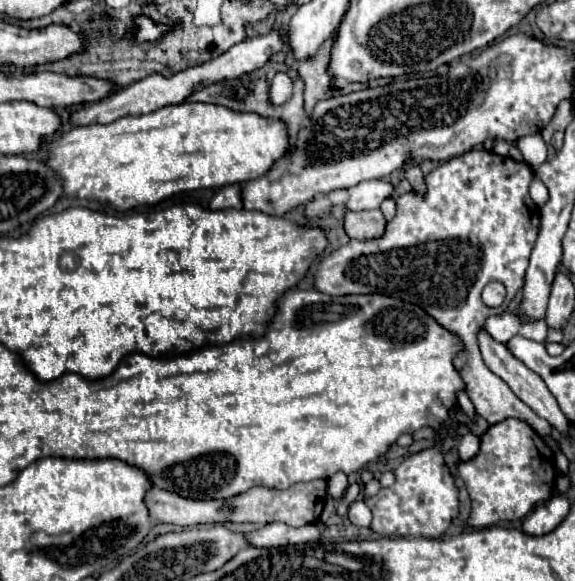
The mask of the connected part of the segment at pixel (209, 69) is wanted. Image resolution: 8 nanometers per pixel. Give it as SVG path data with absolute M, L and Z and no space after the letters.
M272 28L270 32L262 34L262 36L256 36L256 38L246 38L244 42L232 46L228 52L224 52L222 56L206 62L206 64L200 64L200 66L192 66L184 72L178 72L174 76L160 76L160 74L150 74L114 94L110 94L108 98L100 100L100 102L94 102L78 112L72 112L70 114L70 124L72 126L90 126L90 124L110 124L122 116L138 116L138 114L148 114L148 112L154 112L158 108L164 108L168 104L182 104L192 92L208 86L208 84L214 84L214 82L224 82L224 80L234 80L242 74L250 74L258 68L262 68L272 54L280 52L282 46L286 44L286 36L284 32Z

